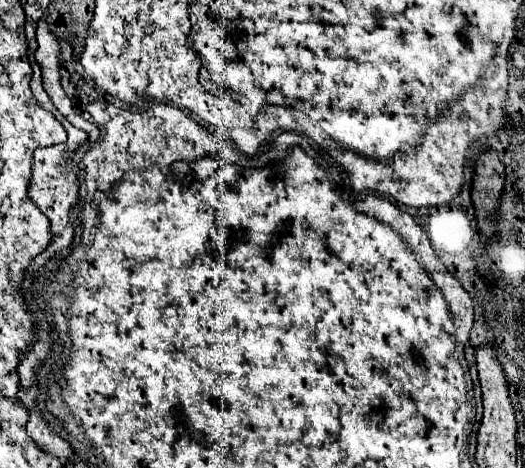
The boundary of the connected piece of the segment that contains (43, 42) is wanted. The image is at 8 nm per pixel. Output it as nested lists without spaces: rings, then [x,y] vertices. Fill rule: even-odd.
[[[42,17],[38,21],[36,27],[36,37],[38,37],[38,49],[36,49],[36,59],[42,65],[44,71],[44,87],[46,93],[50,95],[50,99],[56,103],[58,111],[78,129],[84,129],[88,133],[88,141],[96,141],[98,139],[98,127],[88,123],[86,119],[82,119],[82,115],[74,109],[72,101],[66,97],[62,85],[60,85],[60,43],[58,37],[50,31],[46,17]]]

